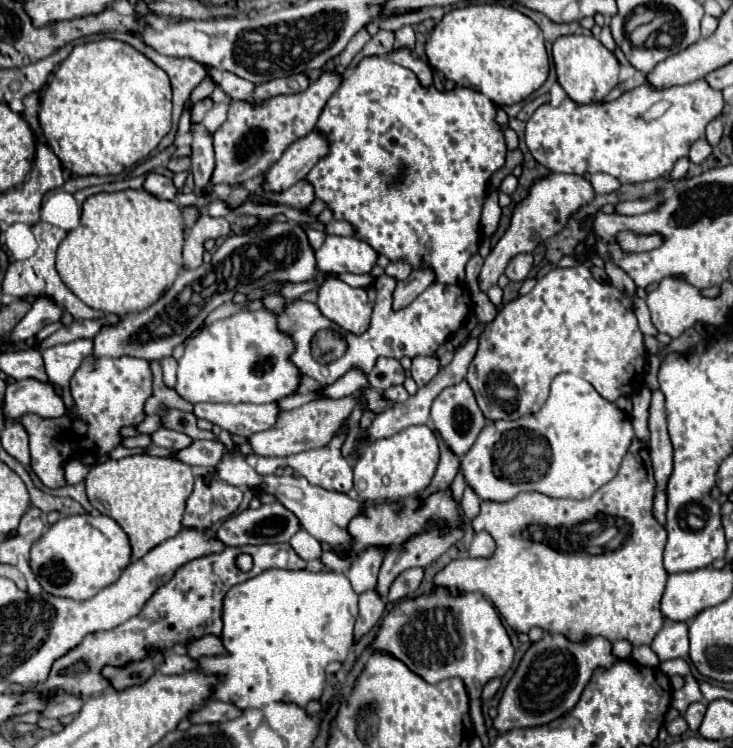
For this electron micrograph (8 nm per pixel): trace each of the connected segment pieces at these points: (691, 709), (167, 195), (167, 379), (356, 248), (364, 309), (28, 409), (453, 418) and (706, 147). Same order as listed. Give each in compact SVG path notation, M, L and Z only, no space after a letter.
M694 702L694 704L688 706L684 718L686 718L686 722L688 722L688 726L690 726L692 732L696 732L700 728L704 712L706 712L706 704L702 704L702 702Z
M148 174L144 180L144 190L148 190L150 194L154 194L160 200L174 200L174 196L178 192L172 184L172 178L166 178L162 174Z
M172 356L168 360L162 360L162 372L164 372L164 384L168 388L174 388L176 385L176 372L178 363Z
M326 236L320 250L316 250L318 270L342 274L368 274L376 264L378 254L364 240L354 236Z
M338 278L326 280L318 288L318 308L320 312L352 334L362 334L368 330L372 304L364 288L352 288Z
M26 378L6 386L2 414L6 420L18 420L24 414L38 414L42 418L60 418L66 414L66 406L62 398L56 396L50 384Z
M462 380L460 384L454 384L454 386L444 388L444 390L436 396L436 400L434 400L434 404L432 404L432 412L430 412L430 424L432 424L432 428L442 436L444 444L446 444L458 458L462 458L462 456L472 448L476 436L480 434L480 430L482 430L484 424L486 424L486 418L484 418L484 414L480 412L478 404L476 404L476 398L474 398L474 392L472 392L472 388L468 386L466 380Z
M700 138L700 140L696 140L696 142L692 144L688 158L690 158L694 164L700 164L700 162L704 162L704 160L710 156L710 152L712 152L712 146L710 146L704 138Z

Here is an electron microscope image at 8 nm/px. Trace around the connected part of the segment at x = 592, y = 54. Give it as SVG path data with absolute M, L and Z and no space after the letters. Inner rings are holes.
M560 36L560 40L552 46L552 60L560 86L578 104L600 102L618 84L620 64L616 56L594 36Z

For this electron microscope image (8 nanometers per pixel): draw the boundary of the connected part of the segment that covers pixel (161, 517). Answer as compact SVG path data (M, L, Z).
M146 454L106 460L92 466L86 476L90 504L122 526L130 538L134 558L144 556L148 550L182 530L184 506L192 494L192 486L194 474L188 464L174 458L156 458Z

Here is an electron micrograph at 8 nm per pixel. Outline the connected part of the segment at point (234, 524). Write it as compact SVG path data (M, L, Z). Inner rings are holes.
M280 502L262 504L252 510L246 508L228 518L218 530L216 538L224 546L258 546L288 542L300 530L300 522Z

